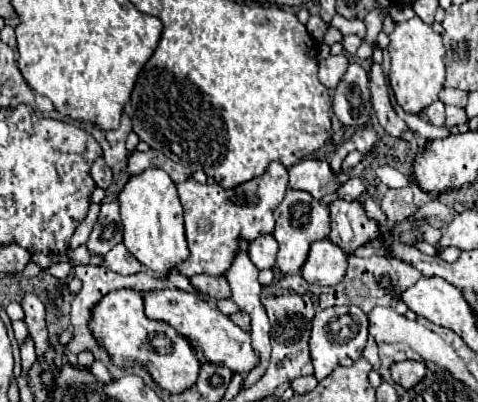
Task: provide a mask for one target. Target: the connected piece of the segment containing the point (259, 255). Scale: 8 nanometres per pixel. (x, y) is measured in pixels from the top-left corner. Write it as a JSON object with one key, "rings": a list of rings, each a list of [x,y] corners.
{"rings":[[[266,234],[266,236],[258,236],[252,244],[250,244],[250,260],[260,268],[272,268],[274,266],[274,260],[276,260],[276,254],[278,254],[278,242],[274,242],[274,236],[272,234]]]}

